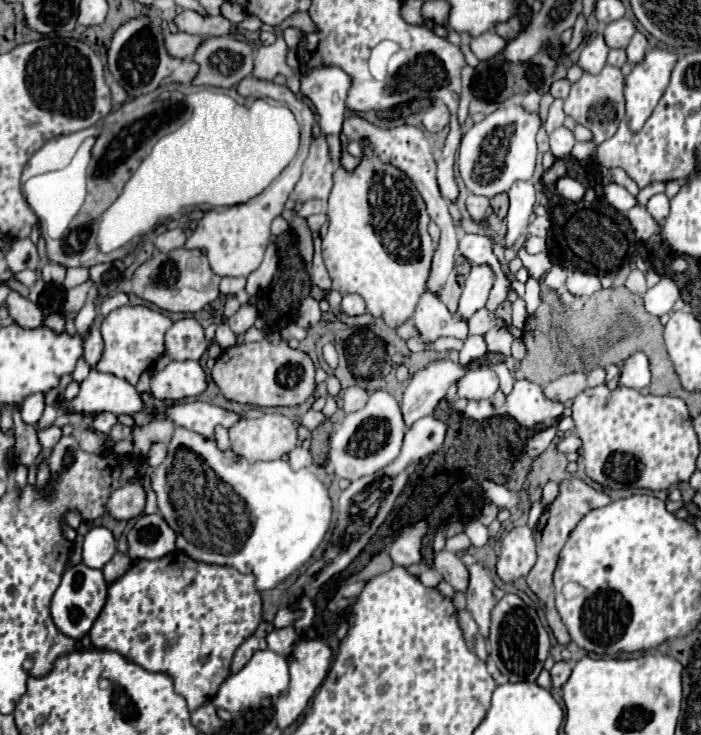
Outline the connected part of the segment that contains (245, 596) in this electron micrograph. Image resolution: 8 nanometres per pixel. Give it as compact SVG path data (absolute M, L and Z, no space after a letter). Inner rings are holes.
M170 554L158 560L134 560L128 572L108 586L106 604L98 614L96 622L92 624L88 638L94 648L118 652L126 660L142 666L148 672L164 672L172 676L176 692L186 698L188 710L194 712L198 706L214 698L218 686L230 674L230 662L236 648L256 632L260 620L262 620L262 600L260 592L254 586L252 574L240 574L236 568L230 566L192 562L184 554L180 554L178 560L174 562ZM188 564L196 568L192 570L196 572L196 582L192 582L190 588L186 588L186 582L180 582L180 578L174 576L188 572L190 570Z

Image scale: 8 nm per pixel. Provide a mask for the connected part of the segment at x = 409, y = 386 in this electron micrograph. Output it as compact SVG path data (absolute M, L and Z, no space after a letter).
M448 358L434 360L410 376L404 390L402 414L406 426L434 412L448 388L464 374L464 368Z

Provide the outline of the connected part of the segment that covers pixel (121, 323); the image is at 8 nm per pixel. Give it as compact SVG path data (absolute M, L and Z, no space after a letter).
M122 306L112 310L102 322L104 354L96 370L124 378L134 386L138 376L164 354L164 334L170 326L172 320L168 316L146 306Z

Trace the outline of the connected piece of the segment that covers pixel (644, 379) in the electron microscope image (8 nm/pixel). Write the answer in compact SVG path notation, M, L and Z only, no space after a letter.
M634 352L622 372L620 372L620 386L642 390L650 384L650 368L648 368L648 358L642 352Z

